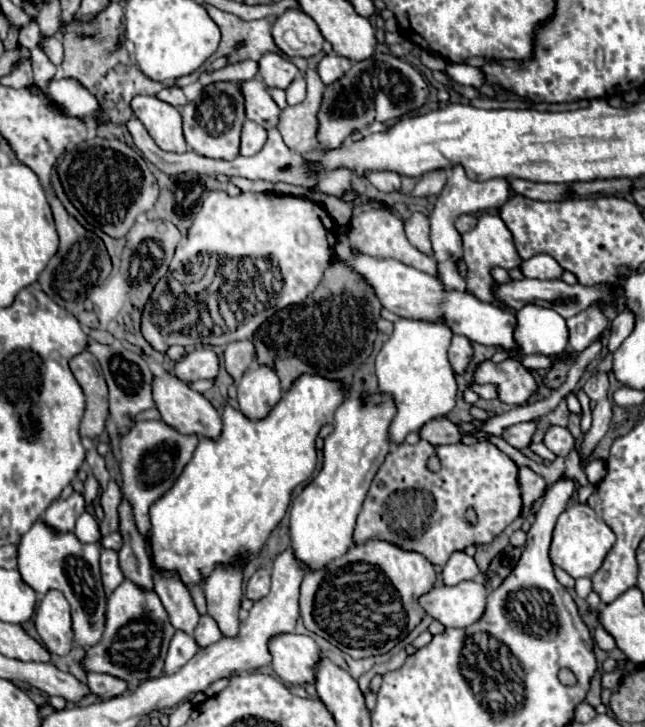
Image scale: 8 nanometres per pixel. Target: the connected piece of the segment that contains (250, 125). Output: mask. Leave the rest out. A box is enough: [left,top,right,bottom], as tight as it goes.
[241,120,267,156]

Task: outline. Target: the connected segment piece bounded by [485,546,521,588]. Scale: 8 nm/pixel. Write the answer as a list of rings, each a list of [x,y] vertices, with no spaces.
[[[507,546],[501,554],[497,554],[491,560],[489,568],[485,570],[485,584],[489,588],[497,588],[507,578],[507,574],[515,568],[519,556],[521,556],[521,548],[515,546]]]

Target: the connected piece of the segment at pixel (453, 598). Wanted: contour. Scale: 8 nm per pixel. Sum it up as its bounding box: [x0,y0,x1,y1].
[419,582,487,628]

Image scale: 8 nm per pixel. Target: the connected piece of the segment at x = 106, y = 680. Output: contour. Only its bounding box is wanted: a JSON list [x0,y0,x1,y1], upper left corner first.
[85,672,127,700]

